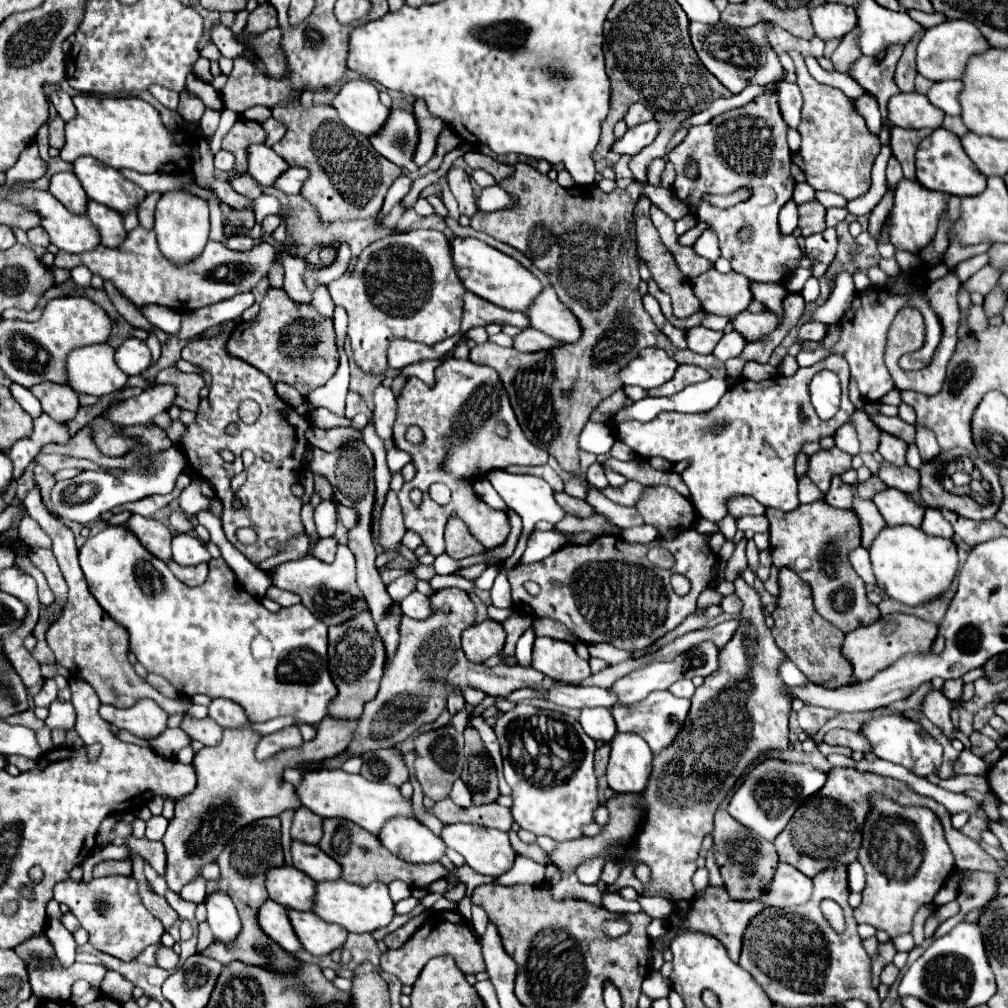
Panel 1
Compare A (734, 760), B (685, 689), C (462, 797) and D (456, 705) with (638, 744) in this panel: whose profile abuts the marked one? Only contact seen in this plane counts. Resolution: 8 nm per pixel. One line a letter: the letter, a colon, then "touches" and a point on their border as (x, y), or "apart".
A: touches (650, 775)
B: apart
C: apart
D: apart

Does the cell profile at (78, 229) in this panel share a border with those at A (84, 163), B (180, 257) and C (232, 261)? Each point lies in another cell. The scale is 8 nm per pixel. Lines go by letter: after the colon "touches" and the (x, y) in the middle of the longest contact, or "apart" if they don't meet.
A: apart
B: apart
C: touches (79, 253)

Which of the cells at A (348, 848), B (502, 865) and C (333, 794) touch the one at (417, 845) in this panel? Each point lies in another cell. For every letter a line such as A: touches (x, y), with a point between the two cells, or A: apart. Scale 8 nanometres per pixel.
A: touches (400, 857)
B: touches (444, 841)
C: touches (394, 818)

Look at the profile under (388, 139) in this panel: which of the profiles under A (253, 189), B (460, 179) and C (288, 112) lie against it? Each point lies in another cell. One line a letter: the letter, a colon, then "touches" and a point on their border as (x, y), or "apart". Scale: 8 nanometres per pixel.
A: apart
B: apart
C: touches (383, 155)

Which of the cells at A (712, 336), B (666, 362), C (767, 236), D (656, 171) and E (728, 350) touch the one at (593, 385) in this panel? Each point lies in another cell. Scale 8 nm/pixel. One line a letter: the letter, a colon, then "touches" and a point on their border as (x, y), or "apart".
A: touches (697, 352)
B: touches (639, 352)
C: touches (683, 201)
D: touches (653, 185)
E: touches (717, 358)

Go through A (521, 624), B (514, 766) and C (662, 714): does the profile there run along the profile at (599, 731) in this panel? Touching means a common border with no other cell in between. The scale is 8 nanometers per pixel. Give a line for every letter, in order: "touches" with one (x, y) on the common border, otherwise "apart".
A: apart
B: touches (587, 733)
C: touches (614, 721)

